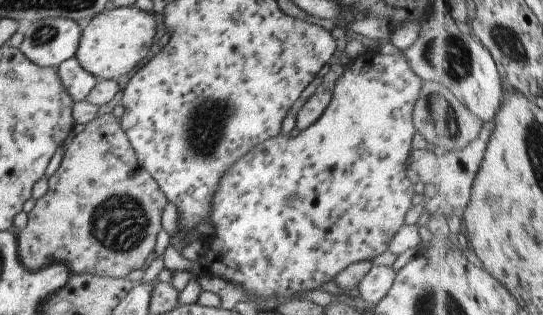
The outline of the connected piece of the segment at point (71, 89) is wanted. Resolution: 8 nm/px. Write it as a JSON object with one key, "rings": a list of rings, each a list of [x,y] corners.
{"rings":[[[72,56],[55,68],[57,77],[73,103],[82,101],[98,79],[85,71]]]}

